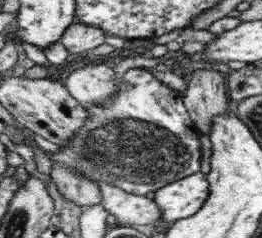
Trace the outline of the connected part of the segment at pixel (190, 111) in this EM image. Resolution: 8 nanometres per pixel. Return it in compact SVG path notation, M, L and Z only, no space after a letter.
M200 68L187 73L185 78L186 90L181 93L182 103L196 130L208 136L212 117L232 109L225 90L225 75Z

